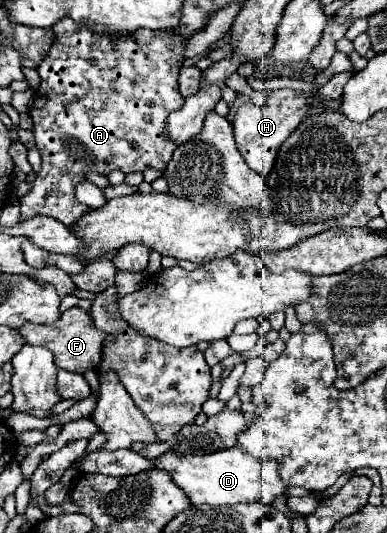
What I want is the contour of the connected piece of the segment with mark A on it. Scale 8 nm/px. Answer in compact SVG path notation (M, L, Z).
M63 17L63 21L55 23L53 25L55 33L57 33L57 39L55 39L55 45L51 45L51 51L47 55L47 59L43 59L43 63L37 67L37 73L41 77L41 85L37 89L37 95L35 95L35 101L33 101L33 107L31 107L31 119L33 119L33 133L35 133L35 143L37 143L37 149L41 151L41 159L43 159L43 169L41 173L37 175L37 179L33 181L33 189L21 199L21 219L29 219L29 217L35 217L35 215L47 215L47 217L53 217L57 221L61 221L63 225L71 227L75 225L75 221L87 213L87 205L79 203L75 199L75 185L79 181L85 179L85 171L95 171L95 173L101 173L101 175L107 175L111 173L113 169L119 169L123 173L143 173L143 169L159 169L163 171L167 167L167 161L171 159L173 155L173 149L177 147L173 141L167 139L165 135L165 129L167 129L167 117L171 111L177 111L185 99L179 95L177 91L177 75L179 75L179 69L181 69L181 63L183 63L183 49L185 49L185 41L181 37L171 37L169 33L163 33L163 31L155 31L151 33L149 37L143 33L147 33L149 29L145 31L139 31L139 33L133 33L131 37L121 37L121 39L115 39L115 37L103 37L99 33L93 33L85 23L75 23L71 17Z

